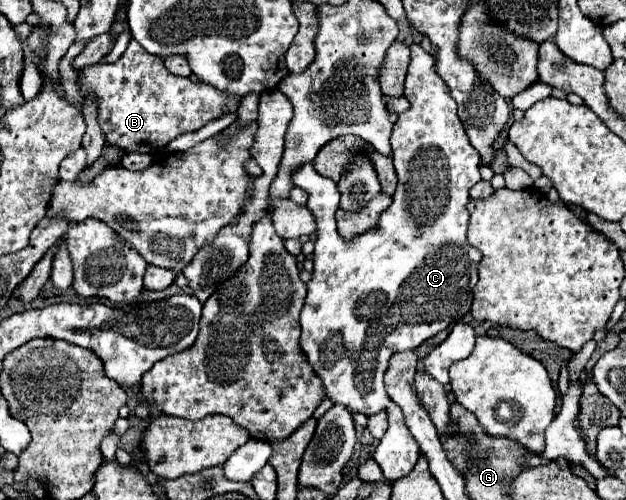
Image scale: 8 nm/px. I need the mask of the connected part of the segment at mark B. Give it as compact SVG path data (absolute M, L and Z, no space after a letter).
M135 39L129 41L125 53L115 63L97 63L79 71L81 93L95 91L99 97L99 125L107 143L119 145L123 151L157 153L177 135L197 131L207 121L221 115L223 109L237 111L241 97L225 95L205 83L193 83L189 77L171 75L157 55L139 47Z

